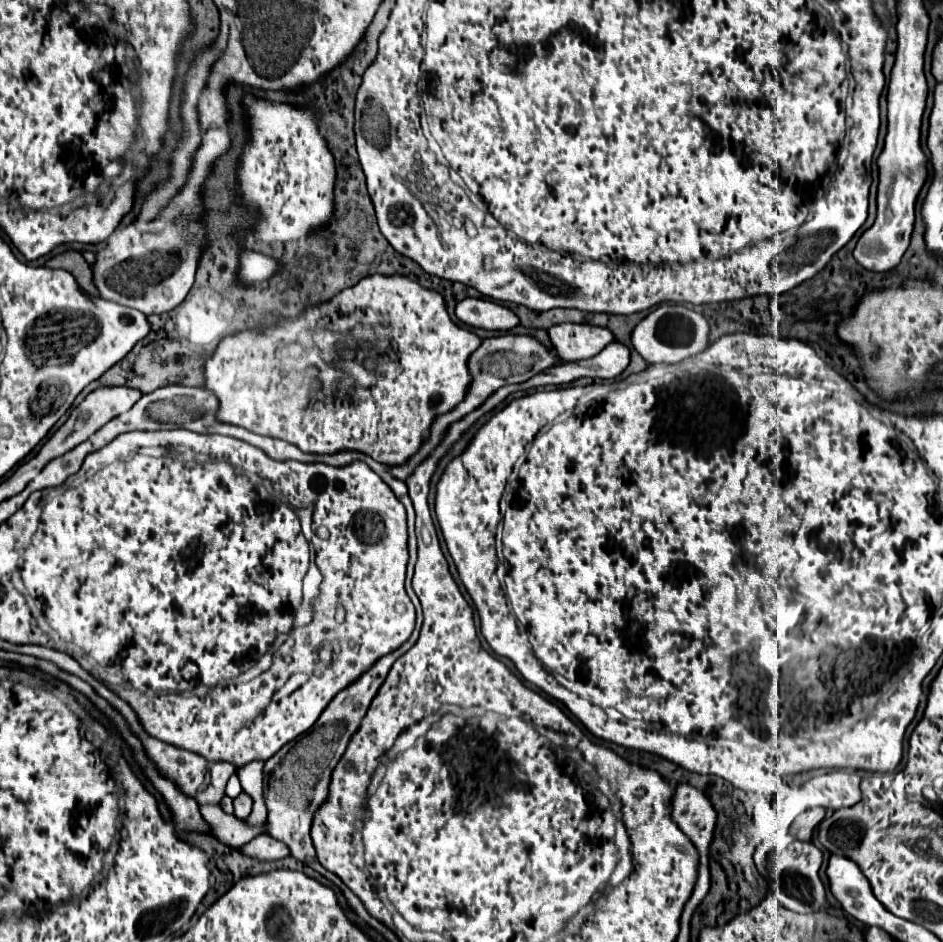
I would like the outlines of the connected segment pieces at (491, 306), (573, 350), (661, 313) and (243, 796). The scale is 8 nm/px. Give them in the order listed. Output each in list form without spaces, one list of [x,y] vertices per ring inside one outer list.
[[[464,298],[456,306],[456,316],[468,326],[484,330],[510,330],[518,326],[518,316],[510,308],[480,298]]]
[[[556,324],[548,334],[564,362],[592,358],[614,340],[608,328],[592,324]]]
[[[660,304],[634,328],[632,344],[648,364],[676,364],[708,346],[708,322],[702,314],[688,310],[686,306]]]
[[[242,792],[233,800],[234,813],[239,819],[245,819],[252,811],[252,799],[245,792]]]

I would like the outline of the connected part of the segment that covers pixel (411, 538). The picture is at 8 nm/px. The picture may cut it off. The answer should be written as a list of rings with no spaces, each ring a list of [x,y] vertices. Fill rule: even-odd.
[[[404,504],[408,510],[408,552],[410,552],[410,562],[408,562],[408,572],[414,570],[416,562],[416,536],[414,536],[414,508],[412,504]]]

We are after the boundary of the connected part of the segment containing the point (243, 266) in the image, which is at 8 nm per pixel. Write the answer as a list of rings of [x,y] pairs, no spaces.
[[[242,252],[240,258],[240,272],[238,278],[242,284],[254,284],[254,282],[264,282],[270,276],[278,272],[278,262],[272,260],[270,256],[258,254],[258,252]]]

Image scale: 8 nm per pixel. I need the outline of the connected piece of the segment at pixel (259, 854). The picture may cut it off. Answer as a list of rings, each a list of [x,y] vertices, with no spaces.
[[[258,836],[252,842],[248,842],[248,846],[242,848],[242,854],[256,856],[260,860],[276,860],[276,858],[288,856],[290,848],[284,842],[278,842],[270,836]]]

